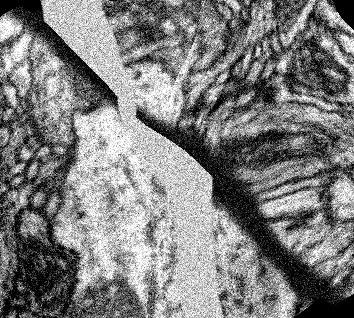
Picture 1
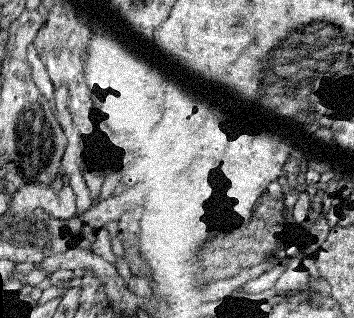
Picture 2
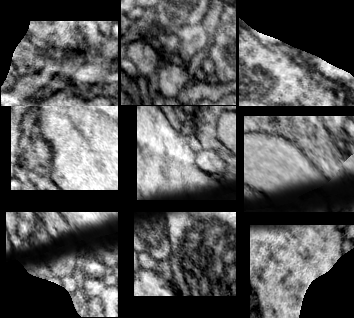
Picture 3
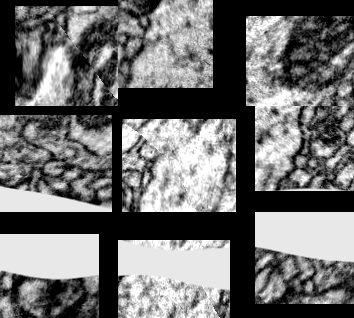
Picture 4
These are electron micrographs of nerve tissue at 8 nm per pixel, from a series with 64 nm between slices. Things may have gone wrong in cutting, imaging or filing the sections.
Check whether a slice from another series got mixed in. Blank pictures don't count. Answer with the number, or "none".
none

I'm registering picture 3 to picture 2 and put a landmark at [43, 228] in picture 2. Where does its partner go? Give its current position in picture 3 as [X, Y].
[180, 20]

